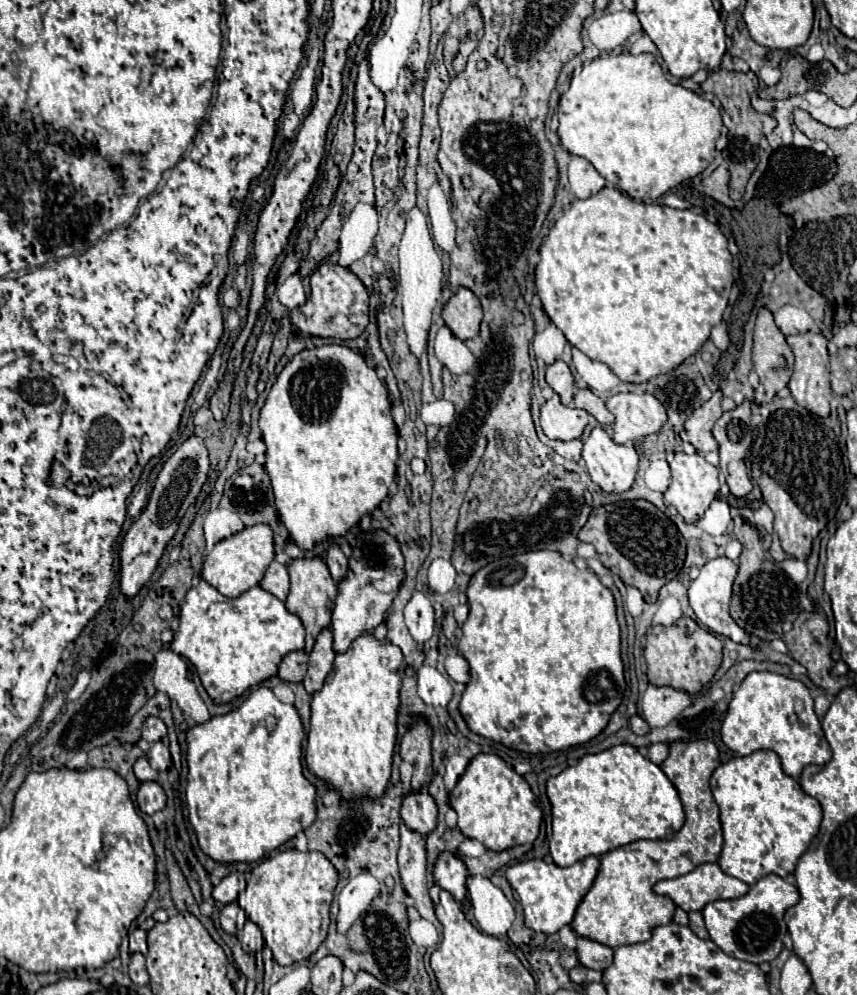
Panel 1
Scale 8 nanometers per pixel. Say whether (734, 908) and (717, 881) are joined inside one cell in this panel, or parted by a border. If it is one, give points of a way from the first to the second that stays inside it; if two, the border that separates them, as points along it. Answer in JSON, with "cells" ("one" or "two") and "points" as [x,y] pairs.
{"cells":"two","points":[[701,911],[712,901],[742,897],[742,895],[748,893],[750,886]]}

